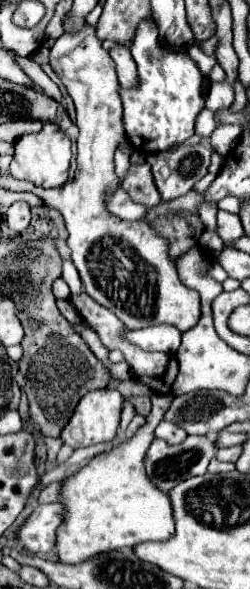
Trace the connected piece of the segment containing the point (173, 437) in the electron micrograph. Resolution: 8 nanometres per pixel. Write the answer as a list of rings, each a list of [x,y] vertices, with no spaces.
[[[160,421],[160,425],[156,427],[156,437],[162,437],[162,439],[166,439],[168,443],[178,443],[180,439],[184,439],[184,431],[180,429],[180,427],[176,427],[176,425],[172,425],[172,421]]]

